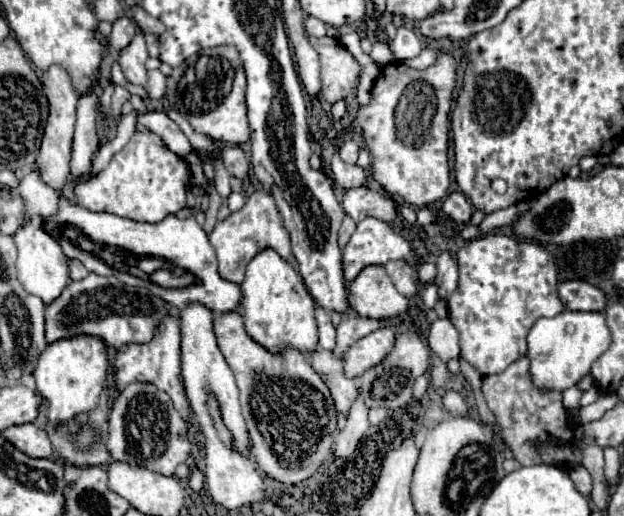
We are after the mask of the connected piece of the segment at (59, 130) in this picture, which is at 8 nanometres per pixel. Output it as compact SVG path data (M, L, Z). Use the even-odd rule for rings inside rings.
M52 65L42 73L44 93L50 103L50 115L44 127L42 147L36 159L38 169L42 169L42 181L54 189L62 189L70 177L70 151L72 151L72 133L74 133L74 121L76 121L76 101L78 93L72 85L72 79L68 71L62 65Z

